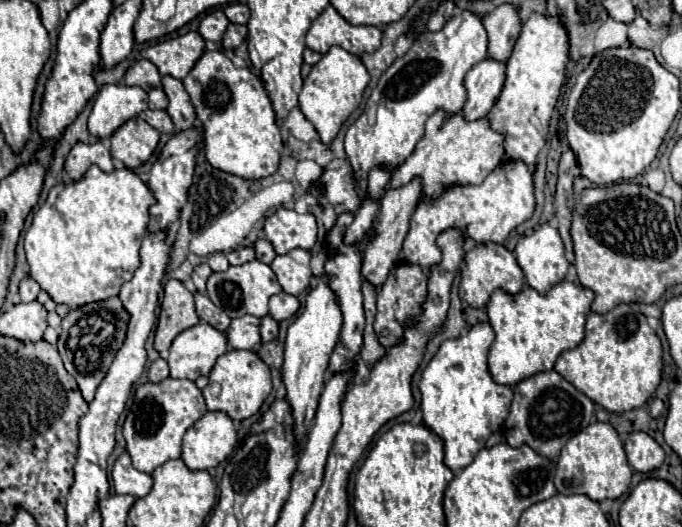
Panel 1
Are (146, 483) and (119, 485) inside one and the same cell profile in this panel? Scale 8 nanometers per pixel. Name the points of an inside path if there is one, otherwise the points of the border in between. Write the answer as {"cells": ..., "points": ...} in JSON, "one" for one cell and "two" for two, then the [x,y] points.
{"cells":"one","points":[[133,485]]}

